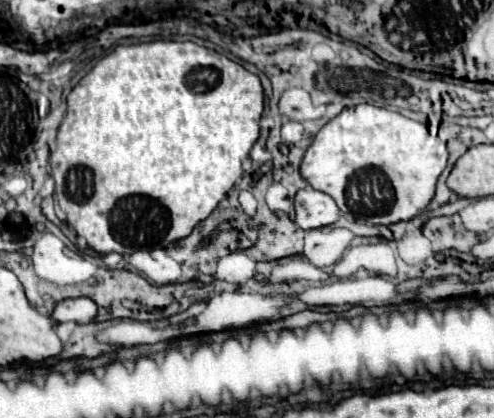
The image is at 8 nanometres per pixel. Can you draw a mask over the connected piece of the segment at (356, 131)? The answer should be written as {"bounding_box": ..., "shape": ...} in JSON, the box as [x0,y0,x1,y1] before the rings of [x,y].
{"bounding_box":[301,103,447,225],"shape":[[[365,103],[353,109],[343,109],[335,119],[321,127],[301,161],[301,175],[313,189],[333,197],[341,213],[353,215],[355,221],[365,225],[393,225],[413,219],[429,205],[435,195],[435,183],[445,165],[447,147],[429,133],[427,125]]]}

